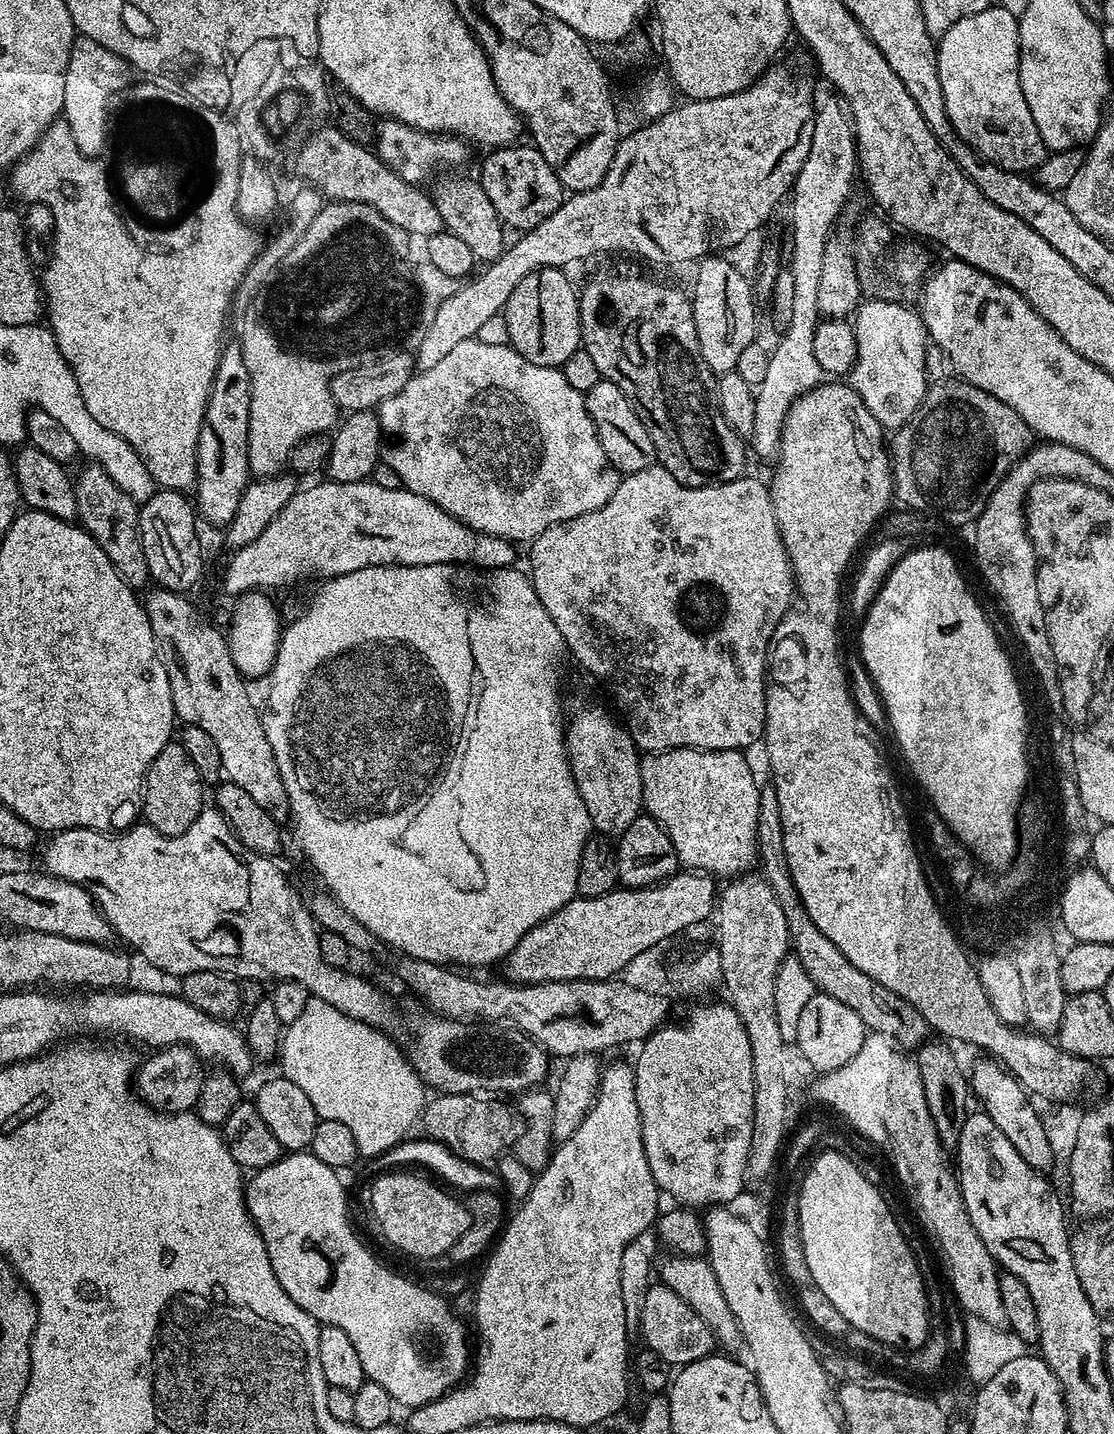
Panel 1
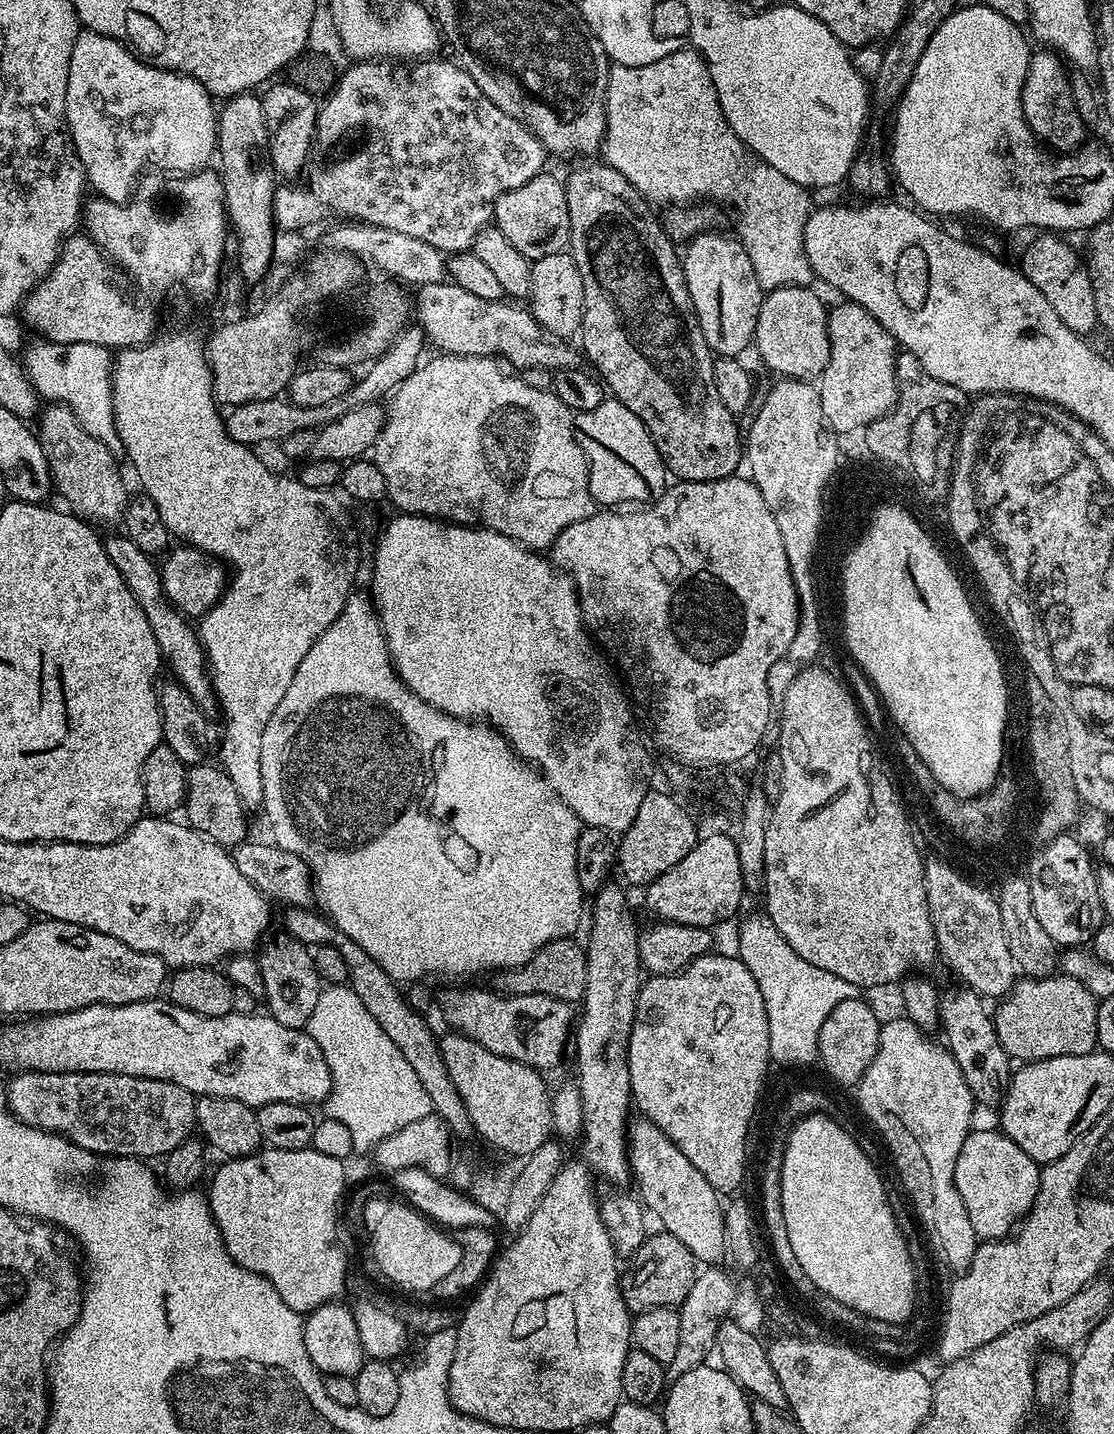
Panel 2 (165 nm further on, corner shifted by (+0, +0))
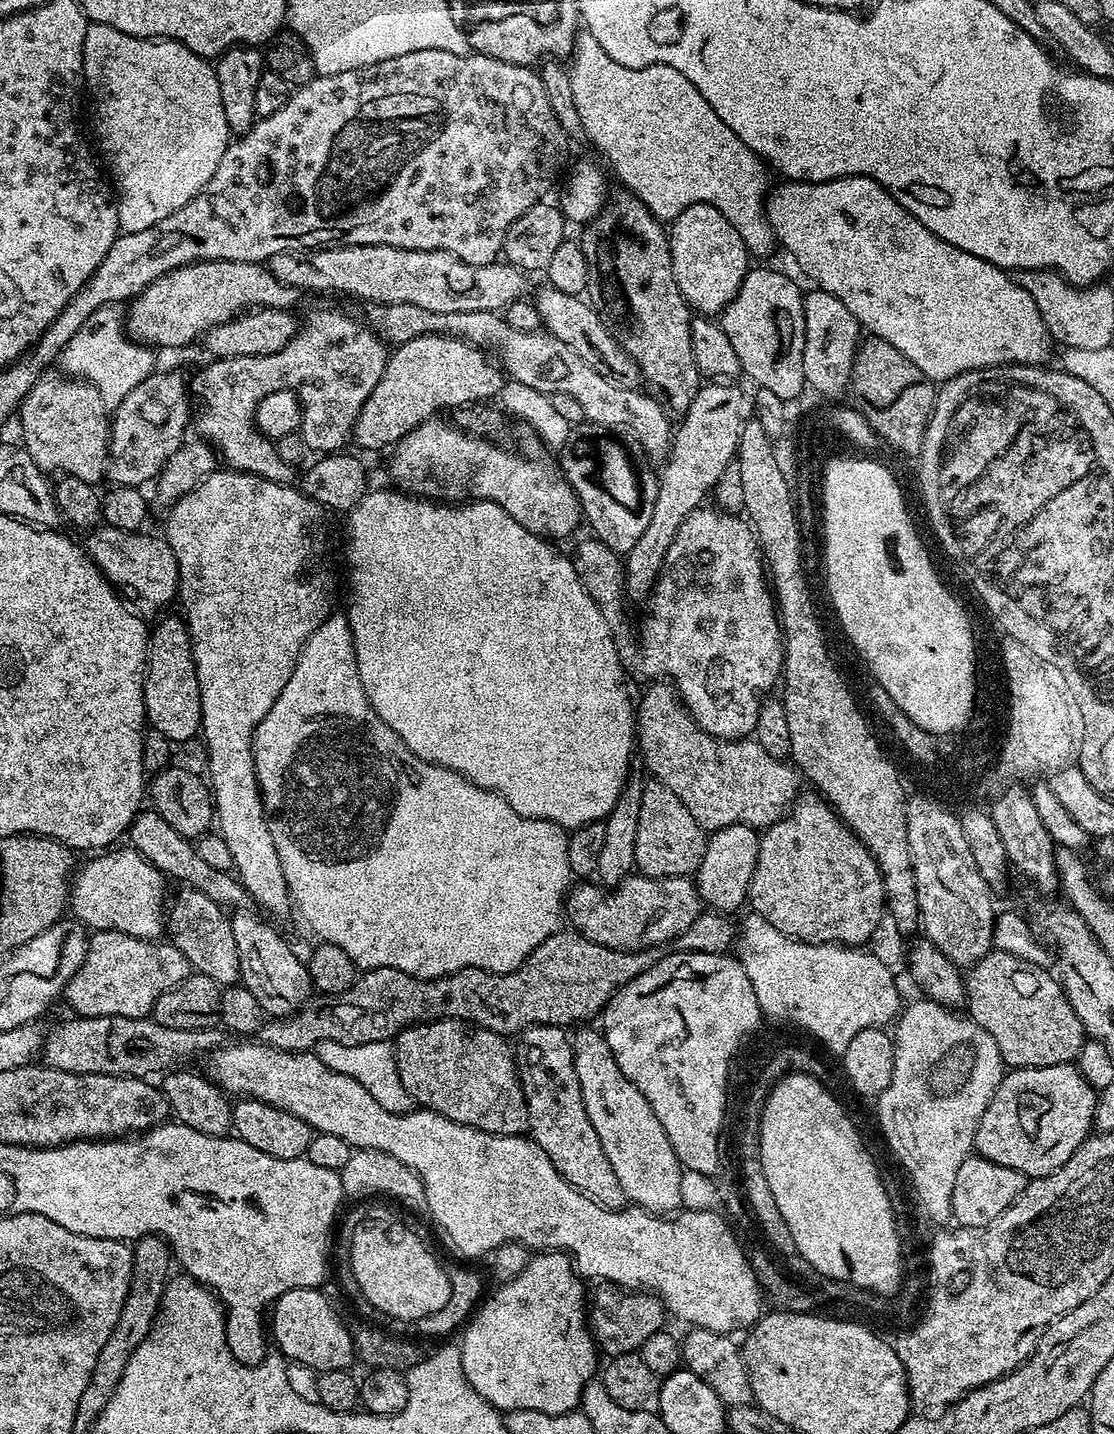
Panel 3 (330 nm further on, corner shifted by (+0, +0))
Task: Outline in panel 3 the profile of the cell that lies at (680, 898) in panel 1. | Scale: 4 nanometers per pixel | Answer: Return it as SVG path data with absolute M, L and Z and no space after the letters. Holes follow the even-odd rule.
M735 824L719 828L708 836L706 854L700 863L700 869L694 873L695 883L700 889L700 899L709 909L732 914L732 911L748 898L750 878L760 849L760 836L757 829L745 824Z

